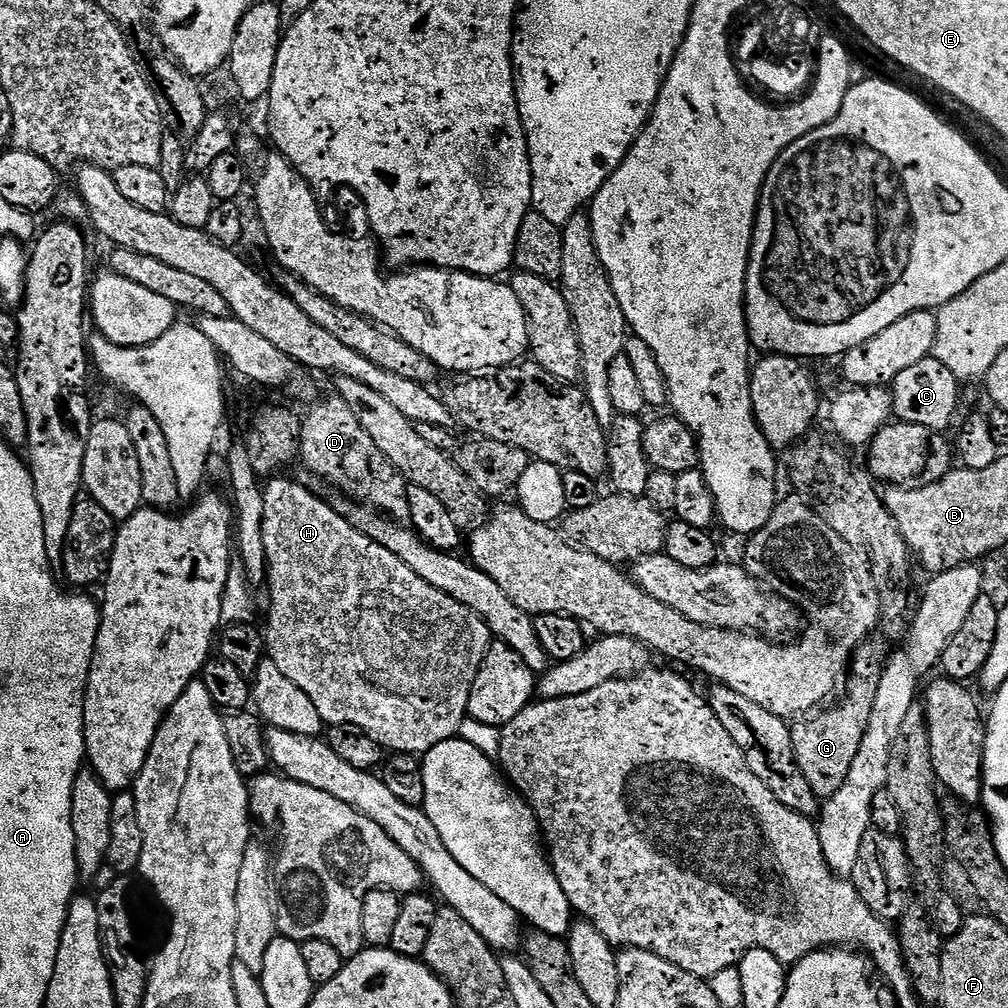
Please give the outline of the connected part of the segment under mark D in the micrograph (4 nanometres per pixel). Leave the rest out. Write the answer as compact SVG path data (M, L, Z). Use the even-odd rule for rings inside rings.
M335 394L329 400L313 403L308 413L302 416L302 438L299 459L316 476L333 484L347 499L367 506L397 522L407 521L409 483L404 475L389 462L386 454L374 446L370 434L362 430L362 422L354 418L354 410Z

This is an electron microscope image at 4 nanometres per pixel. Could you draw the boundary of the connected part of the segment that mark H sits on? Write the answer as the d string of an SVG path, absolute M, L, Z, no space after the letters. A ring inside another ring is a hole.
M272 478L263 485L264 509L262 510L262 546L265 547L266 562L268 563L268 574L266 577L266 589L268 588L268 628L266 627L267 659L272 660L274 666L278 666L278 670L282 670L282 674L286 674L286 678L290 678L290 682L294 682L294 686L298 686L298 690L302 690L302 694L306 694L306 698L310 698L310 702L314 702L314 706L318 709L318 714L321 718L324 719L325 725L349 724L350 726L362 726L362 730L366 730L366 734L370 734L370 738L374 738L374 742L381 744L389 753L423 754L434 746L453 739L460 731L460 723L468 716L470 690L474 686L474 678L478 678L478 670L482 666L488 645L493 643L494 637L492 631L486 626L486 622L478 614L474 614L466 606L462 606L462 602L454 602L454 598L450 598L450 594L442 594L442 590L434 590L434 586L430 586L430 582L418 578L418 574L414 574L414 570L410 570L410 566L406 566L406 562L402 562L402 558L390 554L390 550L386 550L386 546L374 542L365 532L359 532L345 516L340 515L339 511L337 511L333 505L331 508L322 497L315 496L306 485L299 484L296 480L280 479L284 478Z

